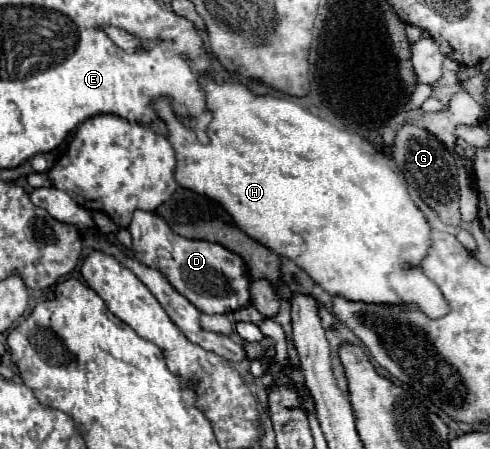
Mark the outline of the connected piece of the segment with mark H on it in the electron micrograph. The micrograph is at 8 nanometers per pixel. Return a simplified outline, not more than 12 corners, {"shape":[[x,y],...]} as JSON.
{"shape":[[169,98],[183,188],[331,296],[449,304],[392,158],[293,100]]}

